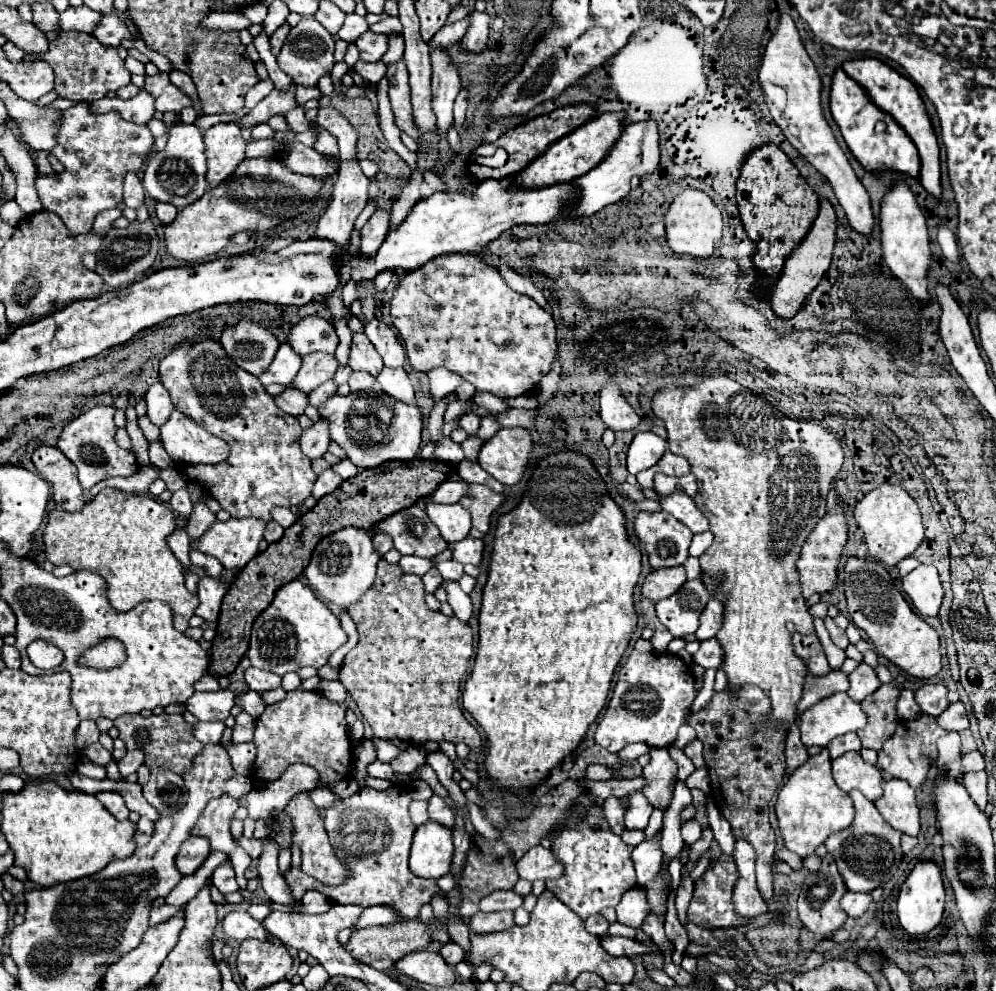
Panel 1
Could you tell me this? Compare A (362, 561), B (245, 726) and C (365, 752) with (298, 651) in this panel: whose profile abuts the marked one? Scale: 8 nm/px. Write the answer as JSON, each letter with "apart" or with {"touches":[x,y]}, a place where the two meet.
{"A":{"touches":[313,590]},"B":"apart","C":"apart"}

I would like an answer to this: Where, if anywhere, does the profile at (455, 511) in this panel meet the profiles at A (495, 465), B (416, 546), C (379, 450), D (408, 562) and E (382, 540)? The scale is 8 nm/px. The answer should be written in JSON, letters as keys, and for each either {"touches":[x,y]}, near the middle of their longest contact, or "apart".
{"A":"apart","B":{"touches":[437,528]},"C":"apart","D":"apart","E":"apart"}

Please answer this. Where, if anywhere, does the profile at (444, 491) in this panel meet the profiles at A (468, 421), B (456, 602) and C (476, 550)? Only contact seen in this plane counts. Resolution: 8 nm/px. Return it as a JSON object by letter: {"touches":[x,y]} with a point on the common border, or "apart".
{"A":"apart","B":"apart","C":"apart"}

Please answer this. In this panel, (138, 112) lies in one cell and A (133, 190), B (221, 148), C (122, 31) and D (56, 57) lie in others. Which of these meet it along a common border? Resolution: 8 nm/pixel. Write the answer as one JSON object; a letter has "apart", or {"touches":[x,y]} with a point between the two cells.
{"A":"apart","B":"apart","C":"apart","D":{"touches":[97,99]}}

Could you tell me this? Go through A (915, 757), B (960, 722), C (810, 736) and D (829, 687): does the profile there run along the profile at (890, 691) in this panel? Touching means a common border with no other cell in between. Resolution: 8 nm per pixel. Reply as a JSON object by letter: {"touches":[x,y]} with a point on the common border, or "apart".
{"A":{"touches":[890,736]},"B":"apart","C":{"touches":[866,715]},"D":"apart"}

